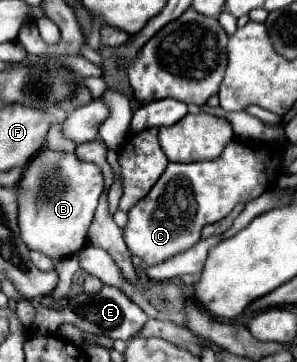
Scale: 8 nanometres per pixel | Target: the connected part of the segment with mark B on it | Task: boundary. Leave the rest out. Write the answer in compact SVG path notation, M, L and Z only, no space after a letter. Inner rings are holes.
M43 148L27 166L19 186L23 190L19 198L19 230L21 240L29 246L29 250L37 250L57 262L87 244L87 230L105 186L97 164L81 162L75 154ZM49 172L61 174L55 174L57 178L49 178Z

